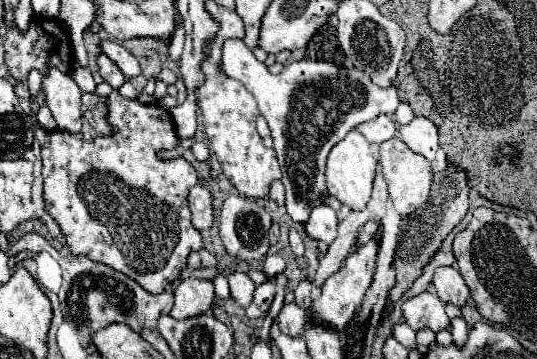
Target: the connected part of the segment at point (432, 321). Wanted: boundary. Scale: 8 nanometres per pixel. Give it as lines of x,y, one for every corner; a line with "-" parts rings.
422,292
414,298
408,298
402,304
402,314
404,314
406,324
412,330
430,328
430,330
438,332
438,330
442,330
442,326
450,328
450,318
444,312
444,304
432,292

